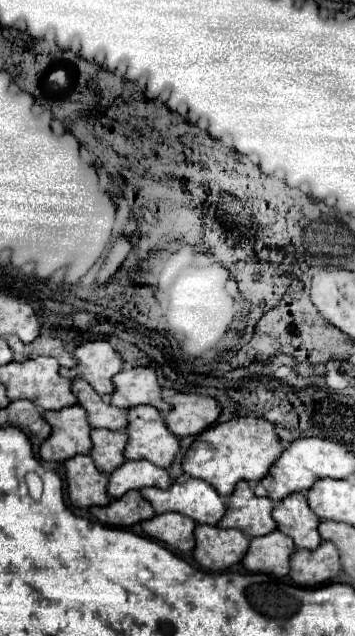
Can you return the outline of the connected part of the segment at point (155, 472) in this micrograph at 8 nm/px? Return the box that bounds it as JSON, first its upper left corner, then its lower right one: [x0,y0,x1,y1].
[107,461,173,497]

